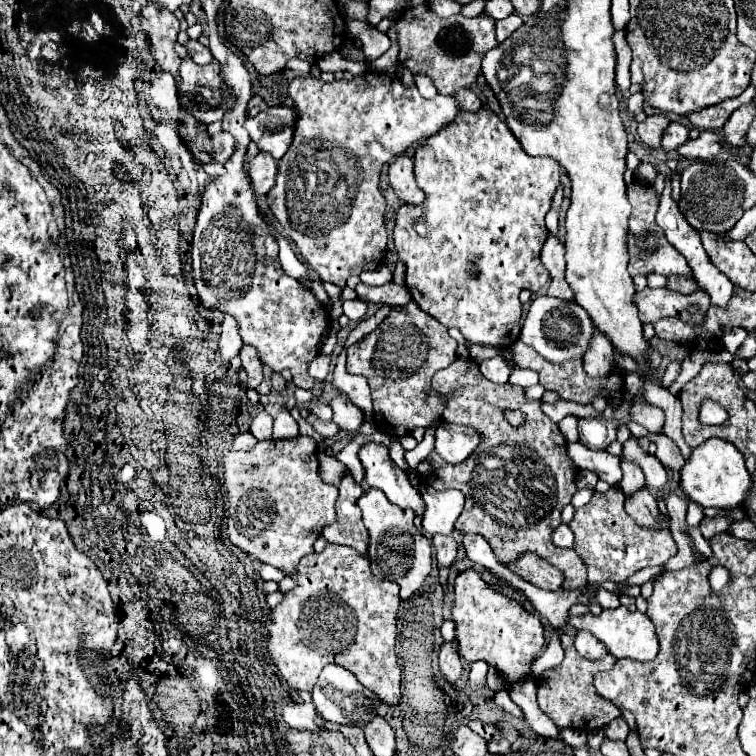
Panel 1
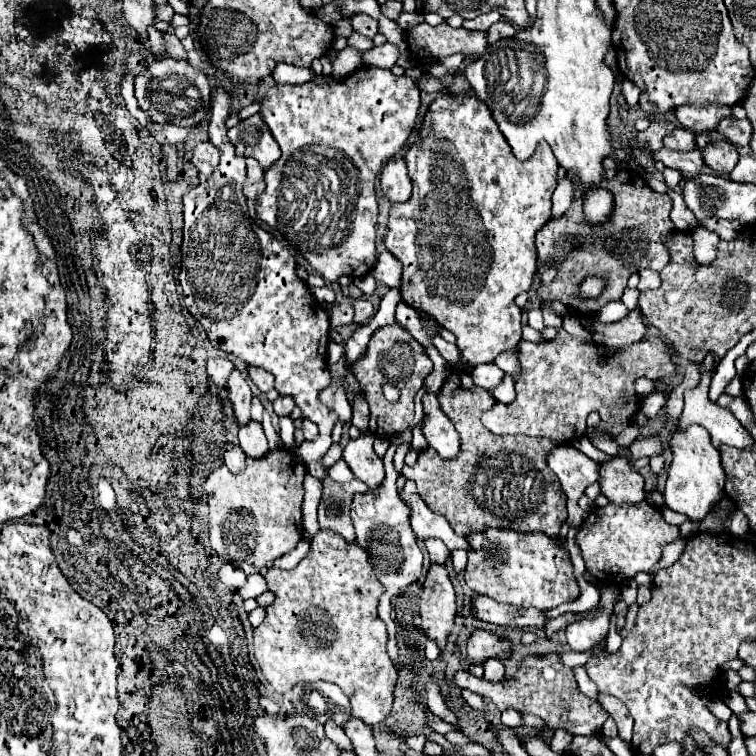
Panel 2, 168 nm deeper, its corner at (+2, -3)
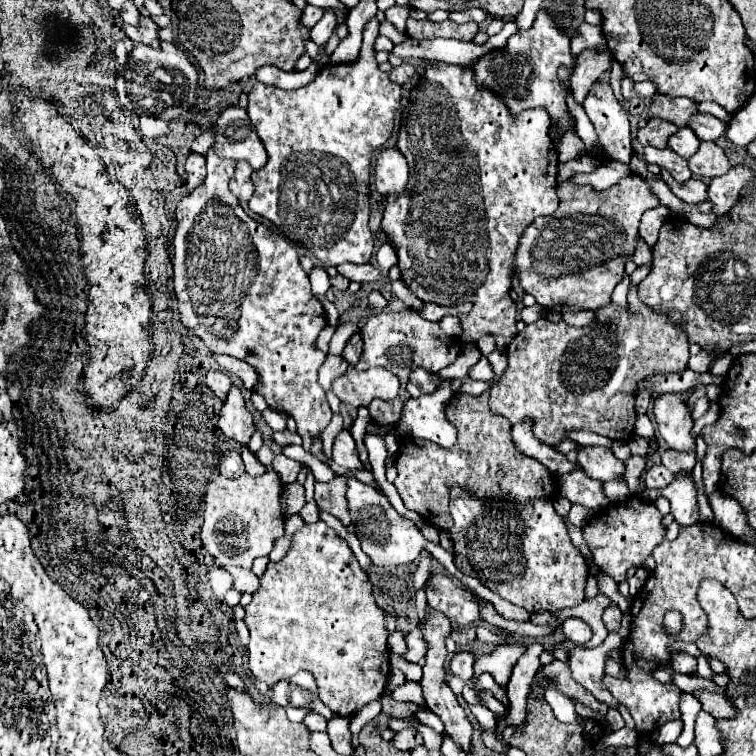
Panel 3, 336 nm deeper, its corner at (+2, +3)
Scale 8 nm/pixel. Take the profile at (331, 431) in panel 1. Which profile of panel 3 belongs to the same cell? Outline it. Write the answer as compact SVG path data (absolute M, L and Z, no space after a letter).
M281 431L281 433L273 433L273 443L277 443L279 447L285 447L285 445L297 445L301 443L301 435L299 433L293 433L293 431Z

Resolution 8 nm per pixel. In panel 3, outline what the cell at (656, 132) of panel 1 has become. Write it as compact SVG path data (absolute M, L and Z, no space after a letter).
M649 119L647 125L643 129L639 129L637 139L641 145L651 145L651 147L663 149L663 147L667 147L667 139L671 135L675 135L677 131L679 129L673 123L667 123L661 119Z

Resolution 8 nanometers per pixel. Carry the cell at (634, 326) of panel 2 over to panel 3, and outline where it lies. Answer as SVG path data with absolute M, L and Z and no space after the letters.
M577 311L577 313L565 313L563 321L569 323L571 327L587 327L591 325L595 319L593 311Z

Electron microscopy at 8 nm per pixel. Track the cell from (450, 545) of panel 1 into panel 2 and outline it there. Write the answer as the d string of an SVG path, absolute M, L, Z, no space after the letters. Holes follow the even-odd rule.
M431 563L423 583L421 603L419 603L419 615L421 615L419 627L425 631L427 637L437 639L441 651L445 647L447 635L453 629L455 609L457 609L455 591L447 575L447 567L441 563ZM427 613L429 613L429 619L427 619Z

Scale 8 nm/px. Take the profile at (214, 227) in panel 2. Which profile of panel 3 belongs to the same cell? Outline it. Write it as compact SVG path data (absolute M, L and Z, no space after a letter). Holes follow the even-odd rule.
M209 151L207 177L203 185L199 185L189 197L183 197L177 203L177 229L171 257L177 311L181 315L181 323L193 331L211 353L225 353L255 367L259 373L259 383L253 387L253 391L265 397L269 409L291 415L295 419L297 433L303 437L303 447L309 451L313 437L319 437L333 415L325 399L325 391L317 383L317 369L325 361L325 353L313 347L319 331L327 325L325 309L311 293L309 277L299 265L297 251L285 239L269 231L265 225L253 221L241 209L237 197L227 187L233 171L235 161L221 159ZM207 257L213 261L213 273L207 273ZM213 279L223 281L223 287L213 287L213 283L209 283Z

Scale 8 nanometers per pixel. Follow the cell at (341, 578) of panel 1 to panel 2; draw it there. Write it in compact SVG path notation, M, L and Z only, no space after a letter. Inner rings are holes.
M321 529L311 539L311 549L307 557L295 569L269 569L267 585L275 593L275 601L267 607L265 621L253 631L253 639L257 663L269 685L277 693L289 693L299 683L307 685L315 681L331 681L339 685L351 699L353 717L363 719L367 725L381 723L393 709L393 689L397 683L397 671L391 657L387 655L387 627L377 617L377 603L379 597L385 593L385 587L373 575L365 549L361 549L357 543L347 543L341 535L329 529ZM307 633L311 647L307 645ZM297 677L301 677L301 681L293 683Z

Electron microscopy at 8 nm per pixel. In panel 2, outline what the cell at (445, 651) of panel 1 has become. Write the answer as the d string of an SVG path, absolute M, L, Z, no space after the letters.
M553 651L547 655L527 655L521 663L521 669L517 677L509 679L507 683L491 683L485 679L479 679L471 675L469 671L455 671L455 683L463 689L469 689L489 703L493 703L497 709L505 711L507 707L515 707L521 713L537 715L545 719L547 727L551 729L565 729L571 735L597 735L601 731L601 725L607 721L605 709L589 697L585 697L575 681L573 667L567 667L561 663L561 653Z

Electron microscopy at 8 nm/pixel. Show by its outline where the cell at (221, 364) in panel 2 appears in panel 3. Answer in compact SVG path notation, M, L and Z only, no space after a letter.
M207 373L205 385L207 385L207 389L209 389L215 397L225 399L225 395L227 395L229 389L231 389L231 379L229 379L225 373Z

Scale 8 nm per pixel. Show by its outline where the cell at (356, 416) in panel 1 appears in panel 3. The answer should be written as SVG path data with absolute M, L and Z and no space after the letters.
M327 355L325 357L325 363L319 367L319 383L325 391L331 389L331 383L345 373L347 369L347 361L341 357L341 355Z

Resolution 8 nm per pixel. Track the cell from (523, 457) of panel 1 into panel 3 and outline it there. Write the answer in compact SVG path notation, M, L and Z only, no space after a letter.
M457 393L453 395L453 399L449 401L447 409L445 409L447 419L457 427L457 441L451 449L439 447L432 441L419 438L407 439L403 437L399 443L399 451L395 455L395 467L399 471L397 479L395 479L395 487L397 493L401 495L403 503L407 509L419 513L427 523L435 525L441 531L449 531L453 525L453 519L449 515L449 485L461 485L467 487L473 495L481 497L481 499L511 499L517 501L521 505L529 503L531 499L545 499L551 497L555 493L557 487L557 479L553 479L553 475L535 459L527 459L525 455L515 451L515 445L511 441L511 423L503 417L497 415L493 411L489 411L489 393L481 393L481 395L465 395L465 393Z

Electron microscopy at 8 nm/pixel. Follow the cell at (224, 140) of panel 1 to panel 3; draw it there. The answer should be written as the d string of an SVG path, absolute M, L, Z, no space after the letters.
M191 153L187 157L187 163L185 163L185 171L187 171L187 177L185 177L185 183L187 183L187 189L189 193L199 187L205 179L205 157L203 155L197 155L197 153Z

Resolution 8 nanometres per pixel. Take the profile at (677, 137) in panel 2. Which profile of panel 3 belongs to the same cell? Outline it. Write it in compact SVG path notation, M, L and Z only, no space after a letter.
M683 127L683 129L679 129L679 131L669 139L669 147L671 147L677 155L689 159L691 155L697 153L699 141L695 139L695 133L693 133L689 127Z

